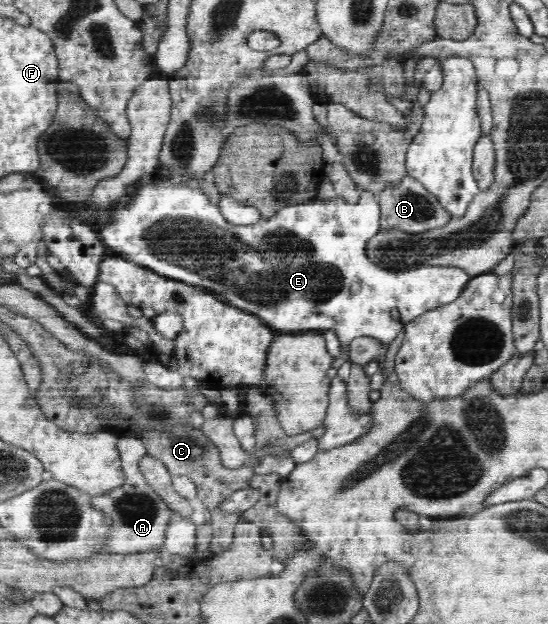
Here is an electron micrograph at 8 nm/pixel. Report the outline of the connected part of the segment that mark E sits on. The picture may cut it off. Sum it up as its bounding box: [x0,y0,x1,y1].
[98,180,472,349]

